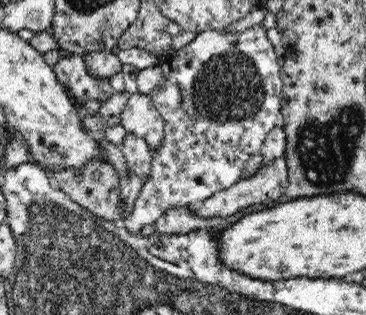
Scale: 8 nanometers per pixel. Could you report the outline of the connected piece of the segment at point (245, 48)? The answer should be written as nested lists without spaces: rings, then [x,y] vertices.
[[[254,25],[246,29],[244,32],[235,34],[224,34],[221,30],[200,31],[194,40],[178,51],[168,50],[164,55],[160,56],[159,67],[162,69],[161,79],[154,90],[149,94],[152,104],[158,109],[158,112],[165,120],[165,141],[161,147],[153,155],[151,171],[148,176],[143,178],[143,187],[140,191],[135,206],[128,216],[125,217],[124,225],[127,232],[133,236],[140,235],[143,227],[154,225],[158,221],[158,217],[163,216],[172,210],[172,208],[182,208],[195,206],[204,200],[211,198],[220,190],[226,190],[229,186],[236,184],[241,179],[246,161],[256,153],[260,153],[260,148],[264,144],[267,134],[276,126],[278,122],[278,114],[280,114],[280,102],[283,98],[283,80],[281,79],[281,67],[278,65],[278,58],[270,40],[266,37],[266,31],[262,25]]]

